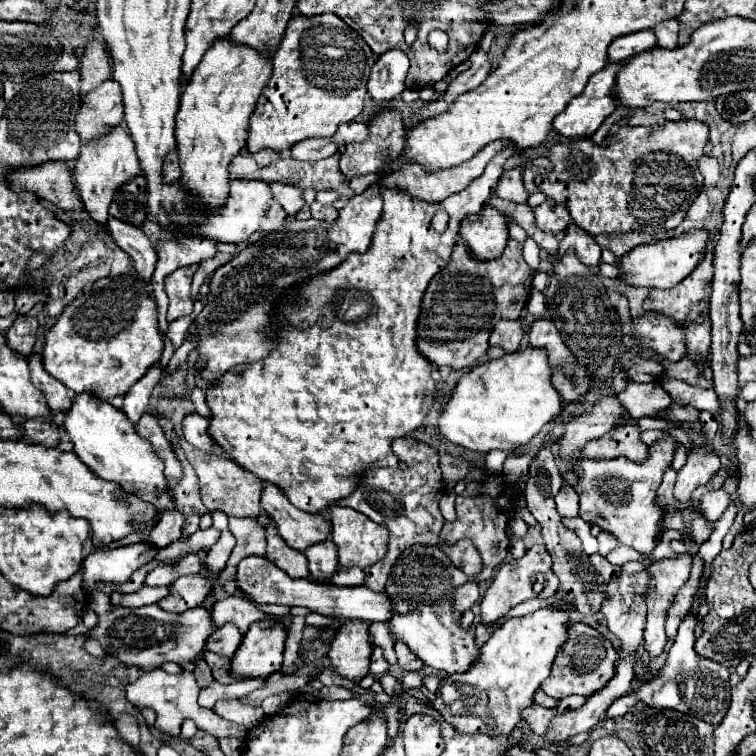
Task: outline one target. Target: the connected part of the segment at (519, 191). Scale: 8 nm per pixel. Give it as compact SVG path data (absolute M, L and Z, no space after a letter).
M506 170L502 174L502 178L498 180L498 186L496 186L496 194L504 200L510 200L510 202L526 202L528 200L528 192L524 188L524 182L522 182L522 174L520 170Z

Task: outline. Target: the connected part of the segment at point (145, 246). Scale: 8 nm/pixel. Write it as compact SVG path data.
M108 218L108 230L112 240L132 256L134 264L136 264L136 272L148 282L152 272L154 272L154 264L156 264L156 250L152 246L152 242L148 240L148 236L142 232L142 228L132 226L128 222L122 222L118 218Z

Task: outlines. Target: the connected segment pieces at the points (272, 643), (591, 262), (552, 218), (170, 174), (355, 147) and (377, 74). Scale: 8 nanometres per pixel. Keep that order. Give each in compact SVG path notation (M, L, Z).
M260 620L250 626L240 648L232 656L230 674L238 680L266 678L280 670L286 630L276 620Z
M570 224L566 228L556 258L560 260L568 250L574 250L576 258L586 266L598 266L600 264L600 252L602 252L600 246L596 244L596 240L588 232L584 232L576 224Z
M546 198L546 202L540 204L538 208L534 208L534 216L536 216L536 226L542 232L552 232L552 234L564 232L564 226L572 222L566 206L552 202L550 198Z
M172 152L168 154L168 158L164 160L164 178L166 182L174 182L182 176L182 170L180 170L180 160L178 160L178 154Z
M392 108L382 110L380 114L374 116L374 120L370 124L370 138L366 142L352 142L352 144L344 146L344 152L340 154L340 172L348 180L370 176L370 174L380 174L380 170L388 162L394 162L402 156L404 146L406 146L406 130L404 130L400 112L396 112Z
M402 50L384 52L372 66L368 78L368 94L372 100L386 108L396 96L404 92L404 80L408 74L408 56Z

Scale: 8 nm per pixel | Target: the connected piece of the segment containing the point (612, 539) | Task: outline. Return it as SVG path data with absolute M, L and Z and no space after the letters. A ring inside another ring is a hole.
M600 532L600 536L598 536L598 546L600 546L598 554L600 554L600 556L608 556L614 548L620 546L620 542L618 542L616 536L612 536L610 532Z

